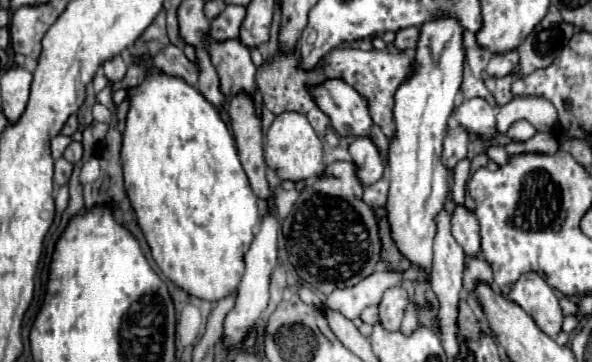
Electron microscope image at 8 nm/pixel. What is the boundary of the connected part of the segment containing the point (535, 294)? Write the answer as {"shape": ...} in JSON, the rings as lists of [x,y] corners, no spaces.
{"shape":[[[524,273],[514,283],[514,291],[510,291],[508,297],[518,303],[548,337],[556,337],[562,331],[564,313],[558,297],[538,273]]]}

